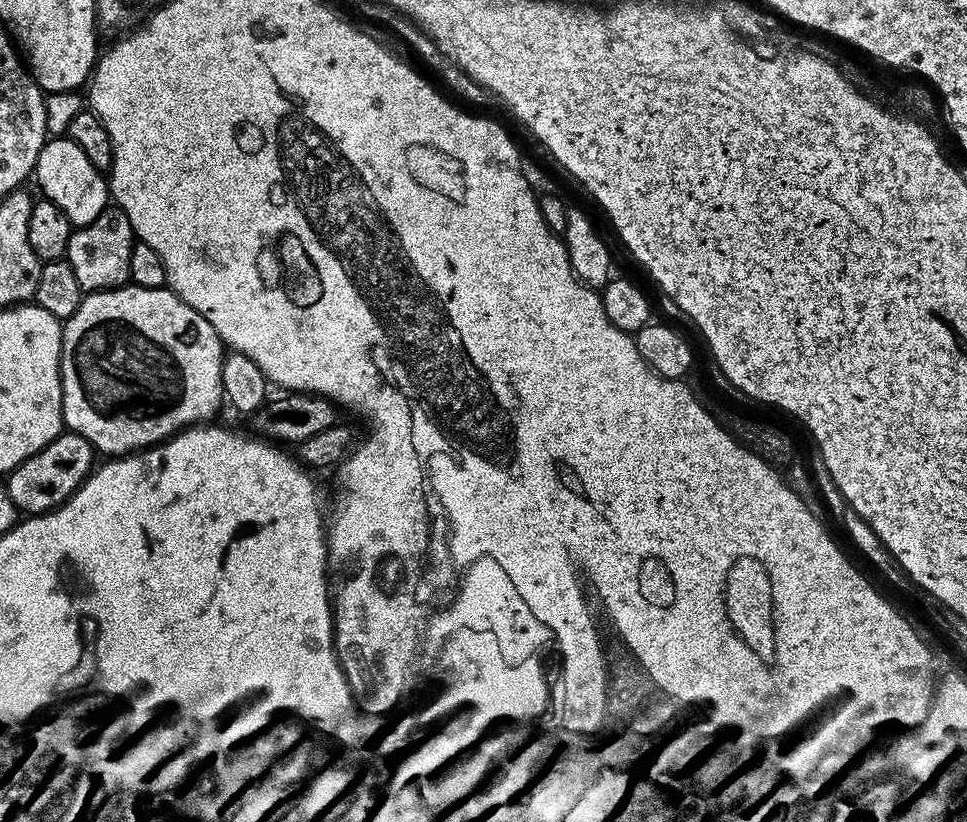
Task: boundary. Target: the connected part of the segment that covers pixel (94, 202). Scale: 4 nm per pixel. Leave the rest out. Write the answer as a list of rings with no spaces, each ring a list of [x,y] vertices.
[[[61,138],[49,139],[38,154],[34,181],[41,188],[43,199],[54,202],[62,214],[73,226],[83,226],[94,222],[98,214],[102,214],[104,208],[110,204],[110,184],[106,179],[105,173],[97,170],[82,154],[82,146],[78,146],[73,140]]]

